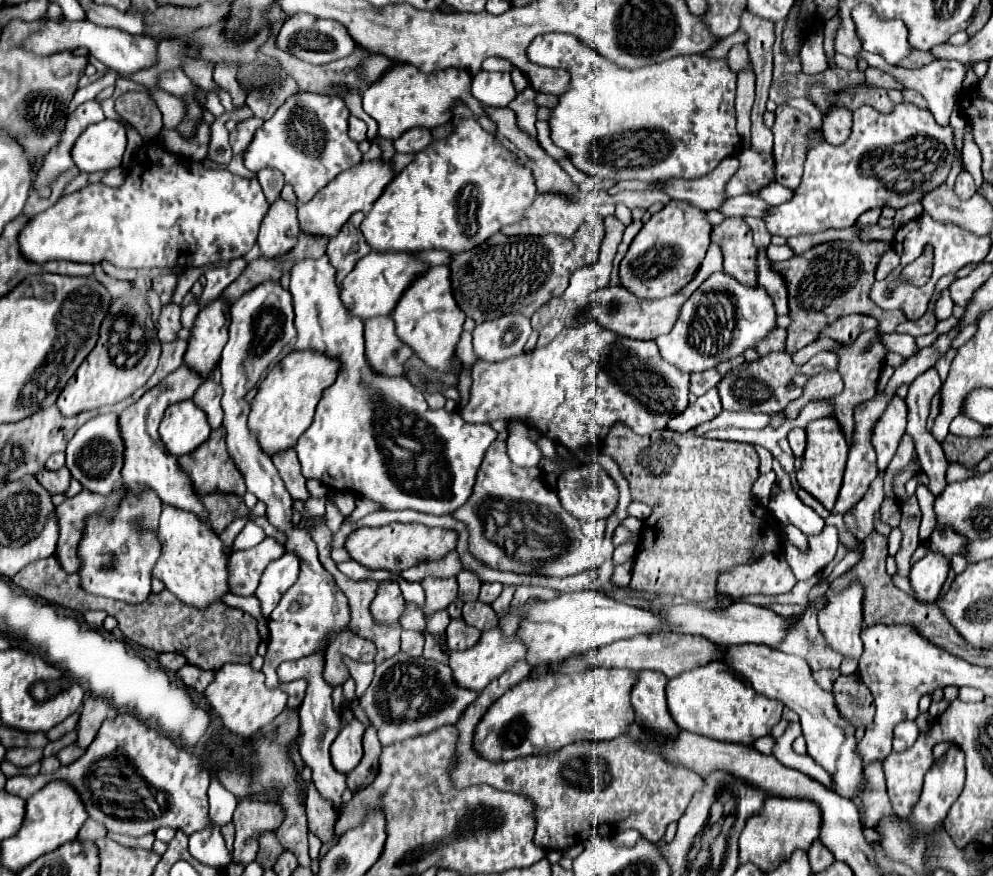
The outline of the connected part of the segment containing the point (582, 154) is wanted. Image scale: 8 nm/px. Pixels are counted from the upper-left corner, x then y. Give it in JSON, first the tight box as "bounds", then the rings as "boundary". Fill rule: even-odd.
{"bounds":[527,32,741,182],"boundary":[[[555,32],[535,38],[527,48],[527,56],[535,64],[561,66],[561,68],[567,68],[571,72],[571,88],[569,88],[569,92],[565,92],[559,98],[559,104],[551,112],[551,120],[549,120],[551,140],[559,148],[569,152],[569,160],[581,172],[585,172],[589,176],[613,178],[617,182],[619,180],[645,180],[645,182],[651,182],[651,180],[667,180],[667,178],[689,178],[691,180],[691,178],[699,178],[699,176],[711,172],[723,158],[733,156],[733,154],[737,154],[741,150],[741,138],[739,138],[739,134],[735,130],[735,82],[737,82],[737,74],[733,74],[729,70],[725,60],[715,60],[715,58],[693,54],[693,56],[675,56],[671,60],[665,60],[665,62],[659,62],[659,64],[649,64],[649,66],[643,66],[643,68],[637,68],[637,70],[627,70],[627,68],[615,66],[607,58],[599,56],[595,50],[583,46],[575,36],[571,36],[571,34],[555,34]]]}

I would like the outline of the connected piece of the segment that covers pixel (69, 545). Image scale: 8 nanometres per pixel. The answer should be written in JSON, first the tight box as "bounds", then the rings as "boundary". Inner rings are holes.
{"bounds":[55,490,121,574],"boundary":[[[81,490],[77,496],[67,498],[61,506],[55,508],[57,510],[57,526],[59,526],[55,558],[65,572],[73,574],[79,568],[77,544],[83,534],[85,518],[103,510],[109,504],[117,504],[119,500],[121,500],[121,494],[101,496],[101,494],[93,494],[89,490]]]}

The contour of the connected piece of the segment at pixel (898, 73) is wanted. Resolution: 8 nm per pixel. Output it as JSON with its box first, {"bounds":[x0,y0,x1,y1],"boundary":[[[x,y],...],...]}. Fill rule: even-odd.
{"bounds":[856,51,975,126],"boundary":[[[861,51],[857,54],[856,58],[858,60],[863,58],[867,60],[869,66],[889,72],[889,74],[891,74],[897,82],[901,82],[905,88],[917,90],[917,92],[927,100],[929,110],[933,112],[937,124],[941,124],[941,126],[945,126],[945,122],[949,122],[949,114],[951,114],[953,104],[955,104],[955,100],[957,100],[957,96],[959,96],[959,92],[961,92],[961,84],[963,84],[963,80],[965,80],[965,74],[967,74],[969,68],[975,66],[975,64],[961,64],[961,62],[953,62],[953,60],[935,60],[935,62],[931,62],[931,64],[927,64],[927,66],[919,68],[919,70],[907,70],[907,68],[901,68],[901,66],[891,66],[891,64],[887,64],[881,56],[866,51]]]}

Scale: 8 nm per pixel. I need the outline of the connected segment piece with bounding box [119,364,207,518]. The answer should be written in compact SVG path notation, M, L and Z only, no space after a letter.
M185 364L179 366L173 374L165 376L155 388L151 388L149 392L143 394L141 400L137 400L137 404L129 406L125 412L119 414L119 432L125 444L125 462L123 462L123 482L131 488L131 490L141 490L141 488L151 488L159 494L163 504L169 506L177 506L183 510L191 510L201 518L207 518L207 512L201 504L201 500L197 498L197 494L191 488L191 480L189 476L179 468L177 458L173 454L169 454L159 438L157 426L161 422L161 416L165 412L165 408L173 402L181 402L181 400L189 400L197 386L203 382L203 378L199 378L191 368L187 368Z

